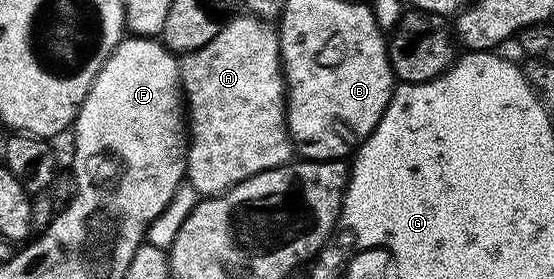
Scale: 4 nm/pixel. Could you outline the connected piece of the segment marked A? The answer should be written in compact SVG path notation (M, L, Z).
M252 16L237 17L230 17L225 27L219 32L219 36L215 36L215 40L211 40L211 44L203 44L203 48L184 55L179 62L183 102L187 107L187 130L191 135L187 142L187 182L201 196L223 194L226 190L231 189L233 186L238 186L240 182L255 176L259 172L267 172L271 168L279 168L285 162L290 161L295 154L295 147L289 137L289 127L285 125L287 91L285 88L285 76L281 69L281 49L279 48L276 29L270 23L262 22L259 18Z

